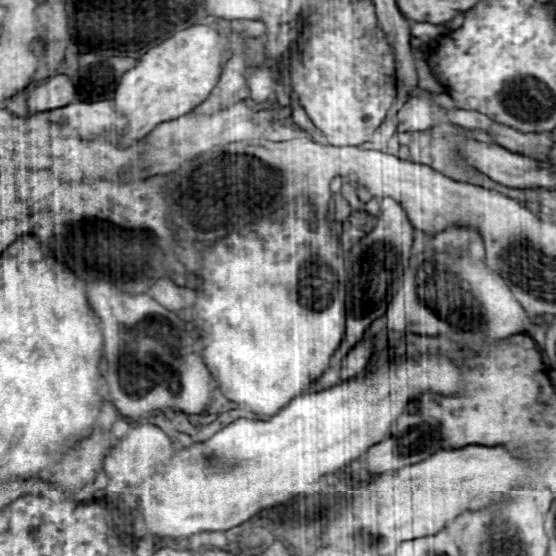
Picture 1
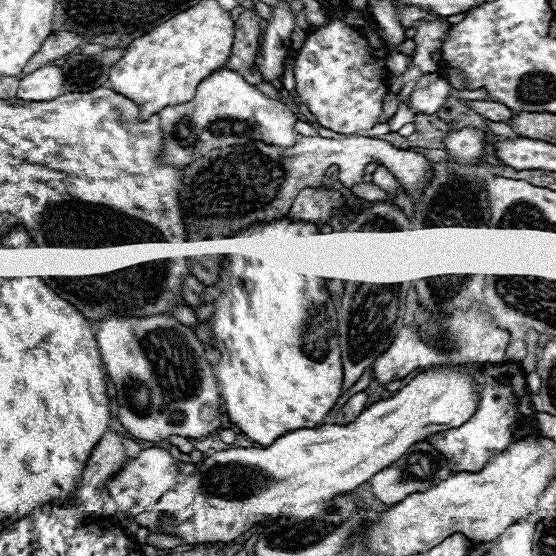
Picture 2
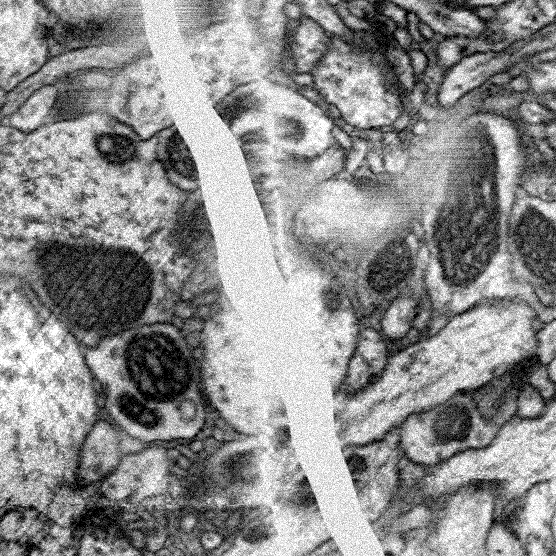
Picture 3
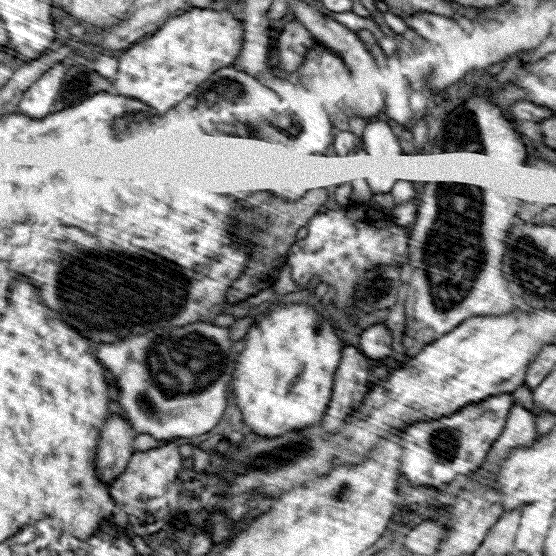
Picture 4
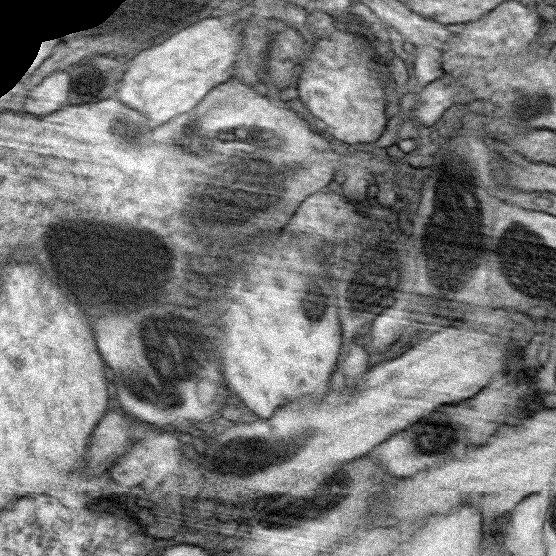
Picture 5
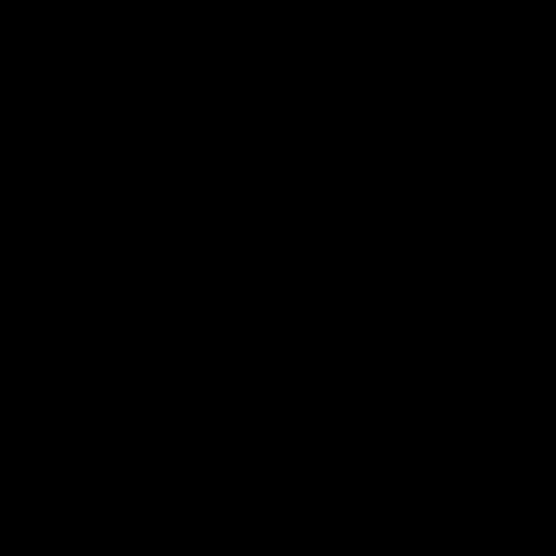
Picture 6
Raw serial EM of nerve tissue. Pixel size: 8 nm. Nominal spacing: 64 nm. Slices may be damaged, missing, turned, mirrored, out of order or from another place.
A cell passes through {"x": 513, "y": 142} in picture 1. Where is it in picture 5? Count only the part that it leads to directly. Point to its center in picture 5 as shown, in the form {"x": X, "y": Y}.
{"x": 536, "y": 146}

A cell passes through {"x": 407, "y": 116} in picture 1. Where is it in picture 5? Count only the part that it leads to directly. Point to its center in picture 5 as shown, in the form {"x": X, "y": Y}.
{"x": 432, "y": 101}

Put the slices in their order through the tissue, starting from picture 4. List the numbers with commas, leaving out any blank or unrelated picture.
4, 3, 5, 2, 1

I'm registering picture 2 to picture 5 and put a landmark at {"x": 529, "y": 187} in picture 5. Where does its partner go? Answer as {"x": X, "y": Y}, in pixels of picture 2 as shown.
{"x": 533, "y": 166}

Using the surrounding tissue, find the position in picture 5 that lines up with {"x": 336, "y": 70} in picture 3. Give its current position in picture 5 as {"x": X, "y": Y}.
{"x": 321, "y": 84}

